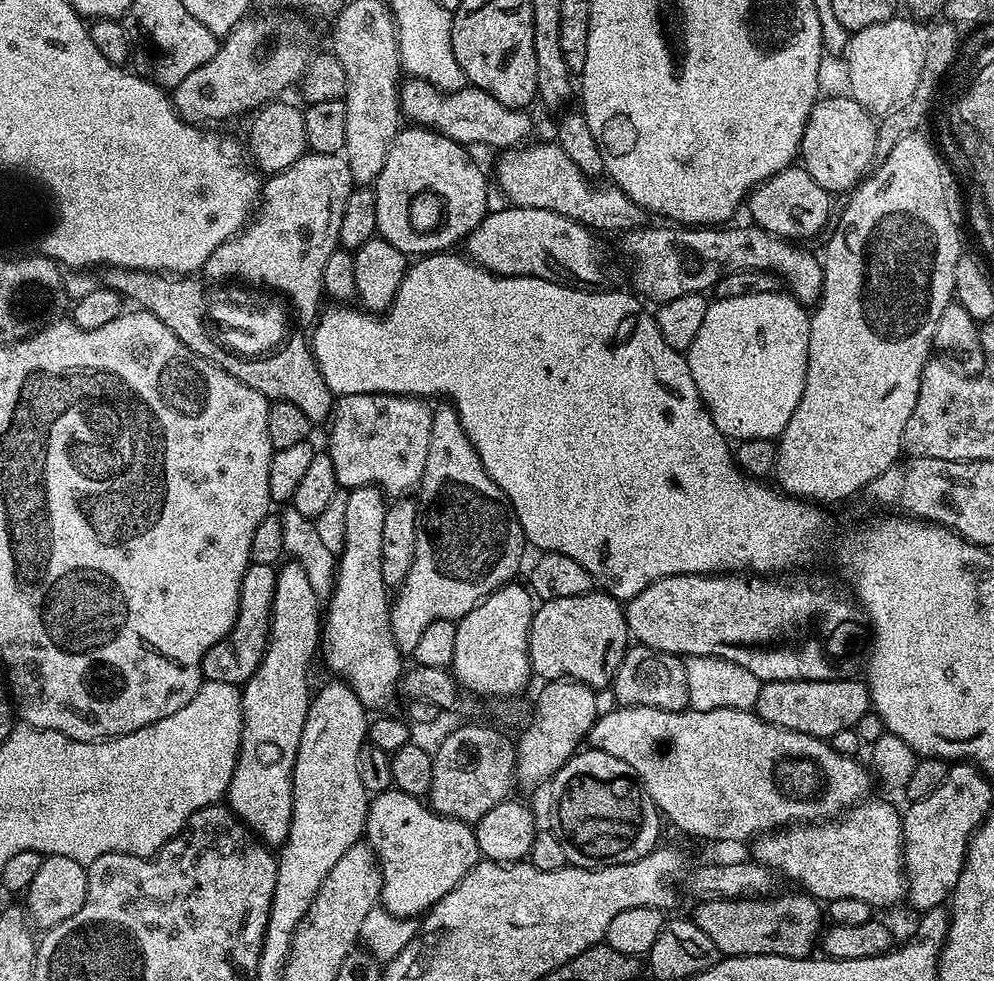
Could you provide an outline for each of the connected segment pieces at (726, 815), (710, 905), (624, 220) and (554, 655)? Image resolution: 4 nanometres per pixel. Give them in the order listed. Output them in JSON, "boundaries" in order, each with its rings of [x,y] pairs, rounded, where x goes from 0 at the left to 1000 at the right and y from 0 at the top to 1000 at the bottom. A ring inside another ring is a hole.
{"boundaries":[[[[631,720],[617,721],[617,726],[610,725],[601,730],[590,751],[591,757],[597,762],[604,762],[610,769],[618,769],[618,773],[626,773],[626,777],[633,779],[638,789],[652,806],[652,811],[664,825],[667,835],[678,840],[684,847],[694,852],[701,852],[704,856],[749,856],[758,854],[778,846],[788,845],[790,842],[804,842],[806,840],[820,840],[841,833],[853,827],[854,824],[864,820],[866,815],[874,810],[873,802],[879,799],[874,784],[869,783],[866,777],[859,771],[848,771],[838,765],[833,754],[825,754],[822,750],[815,748],[803,748],[803,744],[791,744],[787,740],[779,740],[762,730],[757,724],[738,724],[727,722],[726,724],[706,724],[697,726],[689,724],[686,726],[667,726],[654,720],[642,720],[633,722]]],[[[800,908],[772,915],[705,917],[699,923],[698,937],[702,948],[706,948],[728,975],[786,975],[808,979],[816,976],[820,966],[822,969],[827,926],[818,914]]],[[[552,145],[552,147],[528,146],[521,151],[513,151],[502,156],[503,164],[499,167],[499,183],[502,195],[509,201],[512,209],[521,212],[540,212],[541,214],[557,214],[557,218],[565,218],[569,222],[579,224],[588,228],[591,232],[599,234],[601,238],[621,236],[627,239],[635,236],[638,232],[643,232],[649,227],[650,217],[643,212],[637,204],[626,193],[621,192],[615,186],[600,188],[573,165],[573,160],[569,158],[569,153],[565,153],[562,147]]],[[[597,601],[590,606],[581,606],[577,610],[557,610],[548,612],[535,625],[531,666],[536,686],[544,694],[580,693],[590,699],[605,703],[615,698],[622,687],[622,679],[626,679],[626,671],[634,660],[632,635],[628,629],[629,617],[607,601]]]]}

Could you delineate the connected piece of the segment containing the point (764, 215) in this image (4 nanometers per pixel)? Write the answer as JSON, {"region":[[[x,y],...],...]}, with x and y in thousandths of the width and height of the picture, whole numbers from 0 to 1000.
{"region":[[[796,167],[758,192],[751,205],[762,231],[785,244],[808,245],[821,240],[833,226],[836,199],[815,181],[807,169]]]}

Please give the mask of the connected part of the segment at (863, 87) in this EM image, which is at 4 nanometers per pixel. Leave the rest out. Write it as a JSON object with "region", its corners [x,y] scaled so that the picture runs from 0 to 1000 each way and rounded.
{"region":[[[898,18],[871,27],[853,38],[853,90],[857,101],[862,102],[871,113],[894,116],[919,95],[934,54],[934,39],[921,19]]]}

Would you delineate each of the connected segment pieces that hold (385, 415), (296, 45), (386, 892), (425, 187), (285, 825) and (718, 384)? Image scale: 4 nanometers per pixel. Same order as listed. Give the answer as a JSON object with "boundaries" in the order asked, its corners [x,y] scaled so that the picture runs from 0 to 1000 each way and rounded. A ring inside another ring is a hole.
{"boundaries":[[[[348,402],[337,409],[330,436],[330,454],[328,460],[332,471],[336,471],[336,487],[343,498],[380,497],[390,508],[406,508],[422,498],[429,479],[429,463],[433,463],[433,434],[435,433],[436,417],[430,416],[426,407],[416,404],[397,404],[396,402]]],[[[266,10],[263,16],[257,14],[246,16],[233,34],[224,38],[211,63],[199,67],[195,75],[183,80],[183,84],[179,84],[179,88],[172,91],[173,107],[177,110],[177,115],[190,126],[205,128],[208,127],[208,122],[229,122],[232,118],[243,117],[244,114],[253,115],[277,103],[281,99],[278,97],[288,93],[293,86],[294,89],[301,87],[312,64],[310,33],[305,19],[307,20],[305,15],[299,15],[294,10]]],[[[391,805],[375,810],[366,846],[382,880],[382,922],[397,934],[426,935],[485,876],[476,841],[443,832],[424,812],[407,807]]],[[[422,128],[403,129],[388,157],[387,168],[376,187],[380,226],[378,234],[381,244],[392,247],[402,257],[414,263],[430,261],[437,257],[458,254],[459,248],[470,246],[472,239],[491,219],[491,198],[493,189],[485,172],[479,168],[468,148],[449,141],[434,130]]],[[[283,574],[278,584],[278,604],[276,606],[276,618],[274,619],[274,641],[270,647],[270,662],[260,679],[260,683],[256,683],[256,687],[249,692],[249,696],[244,698],[243,705],[245,705],[245,710],[239,715],[240,721],[245,727],[245,743],[241,749],[241,772],[237,774],[235,789],[231,793],[231,801],[227,808],[227,819],[236,832],[245,837],[271,862],[285,861],[292,846],[292,834],[294,833],[294,786],[296,785],[296,777],[300,769],[300,756],[304,752],[304,740],[308,740],[308,728],[310,727],[310,716],[312,713],[312,701],[310,705],[310,676],[313,675],[314,668],[317,665],[319,668],[320,662],[324,656],[324,618],[323,615],[322,618],[320,615],[322,615],[321,609],[312,597],[312,589],[308,589],[308,581],[304,581],[302,574]]],[[[788,297],[746,300],[729,306],[720,304],[713,309],[710,324],[690,362],[704,410],[710,414],[718,434],[722,434],[727,444],[736,451],[780,450],[784,445],[791,430],[795,430],[795,422],[799,422],[811,393],[814,349],[814,315]]]]}

